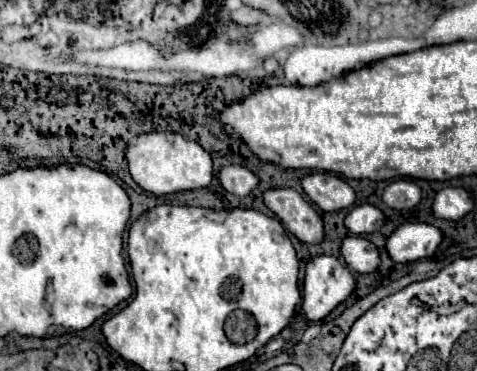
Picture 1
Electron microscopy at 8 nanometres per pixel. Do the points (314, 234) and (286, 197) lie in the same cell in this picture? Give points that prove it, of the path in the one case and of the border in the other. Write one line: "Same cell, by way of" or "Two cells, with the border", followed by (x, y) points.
Same cell, by way of (314, 223)

